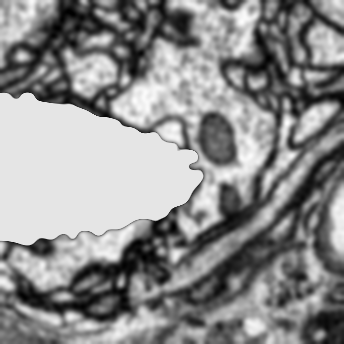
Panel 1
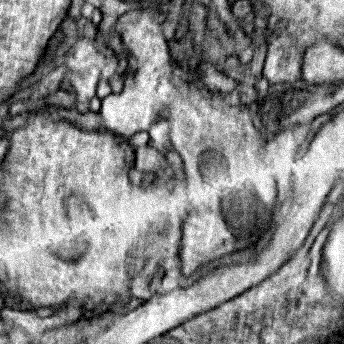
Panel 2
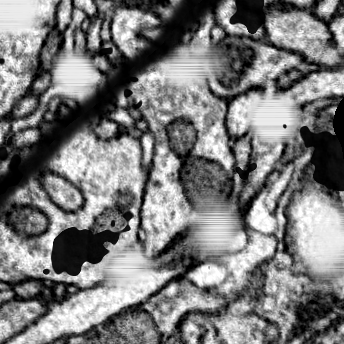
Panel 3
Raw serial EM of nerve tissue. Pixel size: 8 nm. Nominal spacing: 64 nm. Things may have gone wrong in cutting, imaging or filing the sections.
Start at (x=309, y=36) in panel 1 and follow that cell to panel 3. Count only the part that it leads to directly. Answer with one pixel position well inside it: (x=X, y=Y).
(x=299, y=33)

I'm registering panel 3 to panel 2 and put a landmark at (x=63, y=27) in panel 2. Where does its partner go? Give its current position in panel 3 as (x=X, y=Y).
(x=53, y=35)

